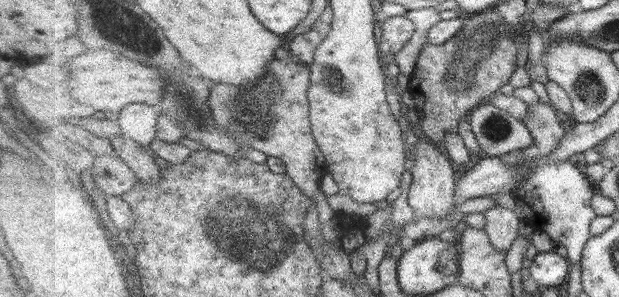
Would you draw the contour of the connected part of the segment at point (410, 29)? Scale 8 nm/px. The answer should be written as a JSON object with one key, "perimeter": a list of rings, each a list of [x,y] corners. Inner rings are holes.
{"perimeter":[[[407,16],[383,19],[379,50],[383,55],[400,53],[416,33],[416,24]]]}

